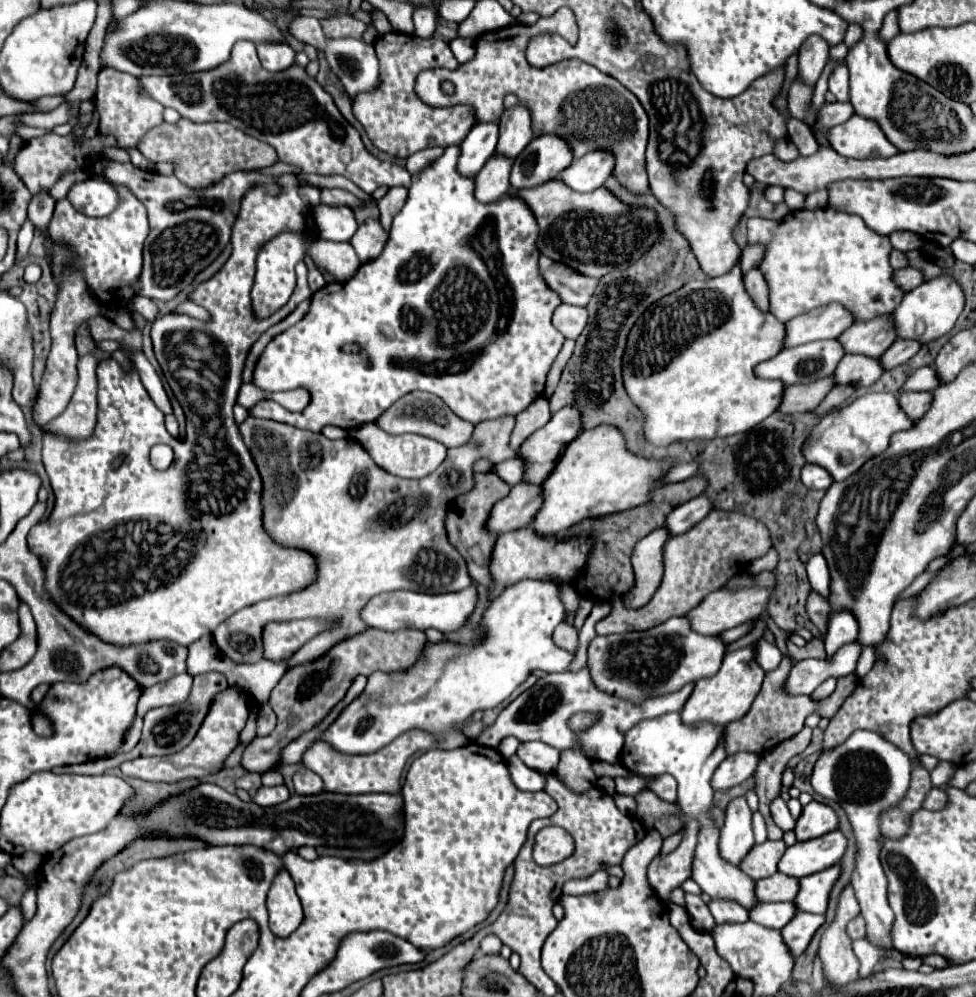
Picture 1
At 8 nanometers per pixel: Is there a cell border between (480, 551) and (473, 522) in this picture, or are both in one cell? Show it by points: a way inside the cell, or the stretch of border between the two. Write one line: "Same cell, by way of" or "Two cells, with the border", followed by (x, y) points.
Same cell, by way of (481, 535)

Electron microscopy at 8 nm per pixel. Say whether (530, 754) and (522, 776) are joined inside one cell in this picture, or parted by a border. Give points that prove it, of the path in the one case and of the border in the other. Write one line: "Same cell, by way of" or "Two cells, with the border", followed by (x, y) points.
Two cells, with the border (516, 755), (529, 768), (531, 768), (531, 770), (536, 770), (537, 772), (546, 775)

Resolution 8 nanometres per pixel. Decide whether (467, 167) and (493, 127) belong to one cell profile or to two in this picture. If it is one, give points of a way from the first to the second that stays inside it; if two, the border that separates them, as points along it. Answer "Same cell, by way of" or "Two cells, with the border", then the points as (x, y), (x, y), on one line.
Same cell, by way of (469, 166), (491, 140)

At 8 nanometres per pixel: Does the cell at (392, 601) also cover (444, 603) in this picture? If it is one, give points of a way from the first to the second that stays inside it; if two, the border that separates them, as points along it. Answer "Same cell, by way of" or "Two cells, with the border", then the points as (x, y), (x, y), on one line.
Same cell, by way of (418, 599)

